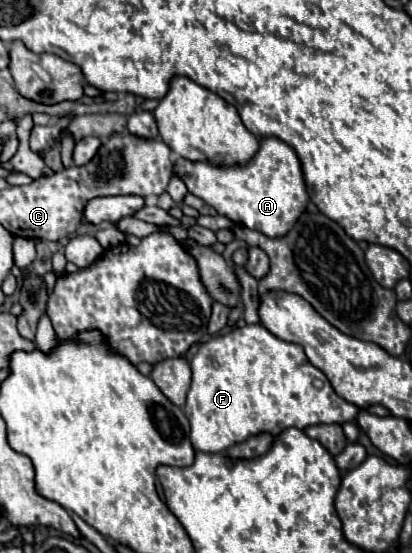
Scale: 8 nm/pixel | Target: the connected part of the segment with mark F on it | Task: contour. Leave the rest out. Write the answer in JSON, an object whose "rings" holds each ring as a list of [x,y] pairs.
{"rings":[[[259,323],[233,329],[227,335],[217,335],[203,343],[197,355],[191,359],[191,371],[193,383],[183,411],[191,423],[191,443],[195,451],[219,453],[261,431],[279,435],[287,427],[305,429],[319,423],[347,423],[353,421],[359,413],[359,407],[339,397],[329,379],[311,365],[301,345],[275,337]]]}

